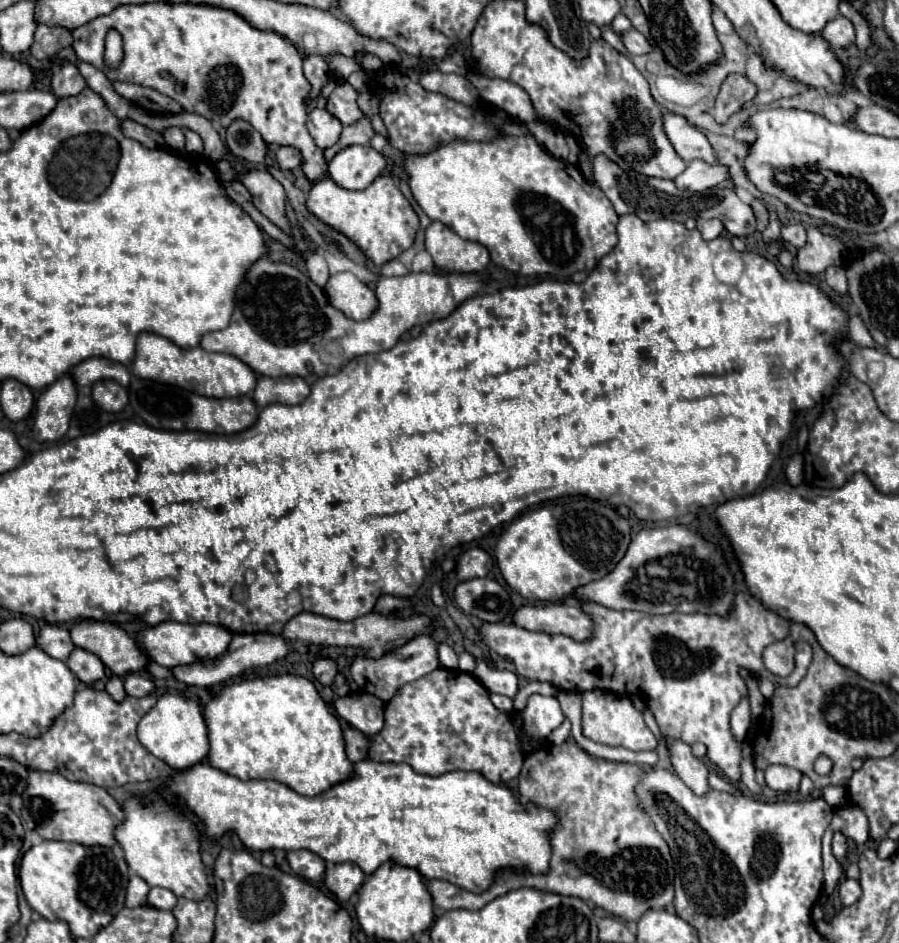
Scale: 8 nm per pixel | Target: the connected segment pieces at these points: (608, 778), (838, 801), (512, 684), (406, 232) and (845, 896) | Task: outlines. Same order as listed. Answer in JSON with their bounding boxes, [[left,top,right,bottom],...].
[[425,739,675,923],[823,787,847,807],[473,659,517,697],[307,177,419,271],[839,879,861,905]]

